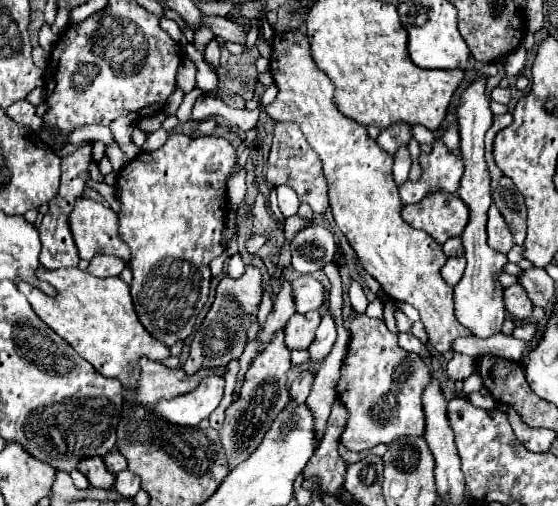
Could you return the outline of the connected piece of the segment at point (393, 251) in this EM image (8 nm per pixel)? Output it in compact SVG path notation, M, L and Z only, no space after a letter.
M297 30L275 36L271 74L279 94L265 112L277 122L295 122L303 130L309 146L319 154L329 184L331 214L339 230L355 248L363 268L381 284L387 296L419 310L429 348L433 346L443 354L451 350L453 340L473 336L465 326L459 326L459 320L455 318L453 286L443 282L441 276L443 262L447 262L441 244L427 232L407 226L401 218L403 204L391 172L393 156L377 146L365 126L351 122L351 118L337 110L333 102L335 86L327 74L317 68L307 36Z

